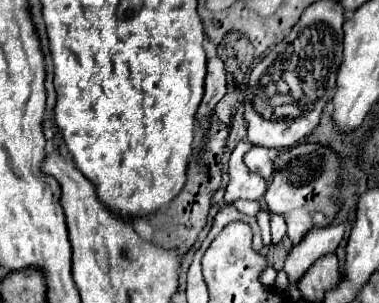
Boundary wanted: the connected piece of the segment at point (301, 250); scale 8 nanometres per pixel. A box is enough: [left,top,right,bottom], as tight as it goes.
[285,223,345,283]

